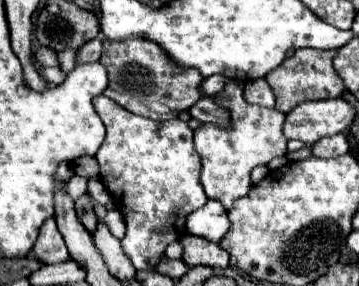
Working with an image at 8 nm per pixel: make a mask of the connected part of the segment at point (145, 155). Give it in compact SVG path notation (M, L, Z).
M104 94L92 102L106 126L106 140L96 154L100 180L114 204L124 210L126 236L122 246L136 270L154 270L166 246L186 234L188 214L208 202L200 184L202 164L194 152L194 134L180 118L154 122L128 112Z

